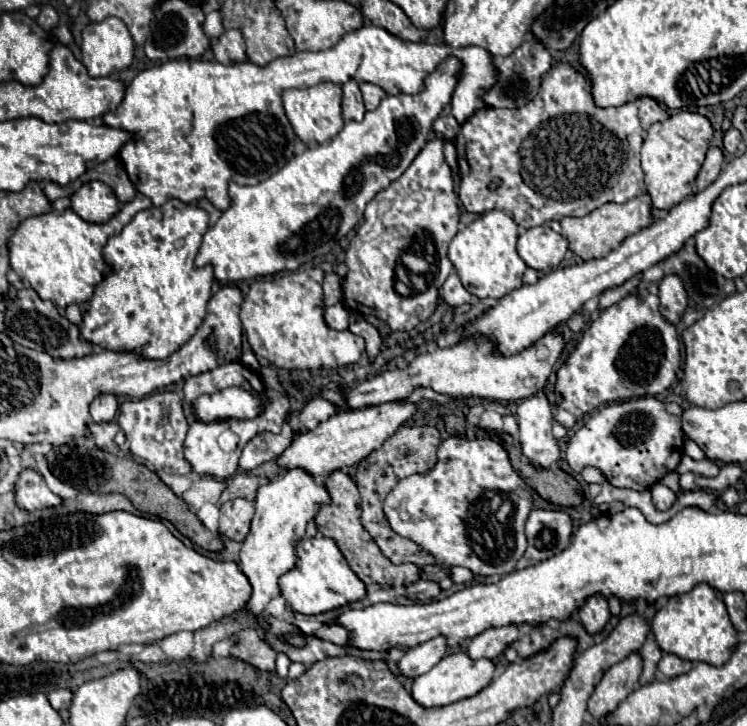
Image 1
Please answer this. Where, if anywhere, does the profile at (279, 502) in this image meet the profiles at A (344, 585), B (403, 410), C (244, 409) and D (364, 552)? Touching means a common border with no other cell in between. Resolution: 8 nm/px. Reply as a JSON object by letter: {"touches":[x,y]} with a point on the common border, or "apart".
{"A":{"touches":[290,567]},"B":{"touches":[304,470]},"C":"apart","D":{"touches":[324,504]}}

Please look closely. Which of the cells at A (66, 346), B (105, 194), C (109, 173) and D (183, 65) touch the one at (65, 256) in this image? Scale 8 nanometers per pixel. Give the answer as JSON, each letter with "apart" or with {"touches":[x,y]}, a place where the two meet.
{"A":{"touches":[45,299]},"B":{"touches":[94,222]},"C":{"touches":[130,200]},"D":{"touches":[146,196]}}

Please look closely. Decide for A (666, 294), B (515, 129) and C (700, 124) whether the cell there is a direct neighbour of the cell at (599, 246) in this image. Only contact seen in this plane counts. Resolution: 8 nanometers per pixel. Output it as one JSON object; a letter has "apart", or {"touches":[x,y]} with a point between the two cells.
{"A":"apart","B":{"touches":[600,206]},"C":{"touches":[650,199]}}

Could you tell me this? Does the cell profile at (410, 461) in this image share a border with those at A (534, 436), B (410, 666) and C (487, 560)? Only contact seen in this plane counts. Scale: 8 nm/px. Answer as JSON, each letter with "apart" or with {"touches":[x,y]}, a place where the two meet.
{"A":"apart","B":"apart","C":{"touches":[389,522]}}

